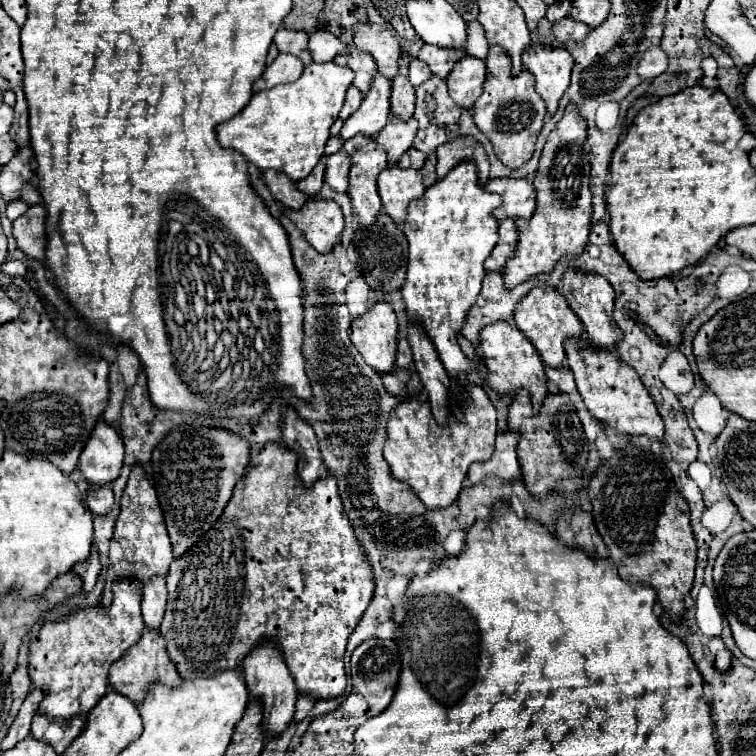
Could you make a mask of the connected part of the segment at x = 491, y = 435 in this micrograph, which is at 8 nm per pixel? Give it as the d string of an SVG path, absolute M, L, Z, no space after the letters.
M482 384L466 386L466 390L464 390L464 420L456 420L452 416L444 424L438 424L434 420L428 400L420 400L420 396L412 396L412 398L400 402L390 414L390 420L386 426L384 458L392 468L392 476L406 482L416 492L416 496L426 504L426 508L444 508L444 506L450 506L458 498L458 492L466 478L468 466L472 462L482 462L492 456L496 434L498 434L496 408Z

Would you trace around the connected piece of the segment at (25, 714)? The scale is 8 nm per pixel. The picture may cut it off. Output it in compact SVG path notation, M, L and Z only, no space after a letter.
M36 688L30 690L30 694L24 700L24 704L22 704L16 720L12 722L6 738L2 740L2 750L14 748L20 740L24 740L30 734L30 722L32 722L32 716L36 714L38 704L42 702L42 698L44 698L44 690L36 690Z

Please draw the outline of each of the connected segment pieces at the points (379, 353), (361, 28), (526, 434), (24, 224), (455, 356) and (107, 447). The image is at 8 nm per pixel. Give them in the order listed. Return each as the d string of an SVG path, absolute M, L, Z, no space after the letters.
M378 302L370 306L362 316L352 322L350 340L356 344L364 360L386 374L394 368L394 356L398 346L398 320L394 308L388 302Z
M368 20L356 22L354 26L354 44L360 50L372 54L378 72L386 78L394 78L398 72L398 58L402 54L398 38L380 24L372 24Z
M518 390L508 412L508 428L520 430L522 434L516 452L522 478L532 496L544 500L550 488L558 490L560 494L576 494L576 490L582 486L582 472L588 458L588 440L576 408L570 404L566 394L548 394L540 412L534 412L528 390Z
M40 204L30 206L24 216L16 218L12 232L18 248L26 256L38 262L46 260L46 210Z
M462 162L408 206L404 234L410 252L406 282L402 286L406 314L424 326L450 376L472 370L472 362L460 350L456 334L480 294L486 274L484 260L498 242L498 220L492 210L500 204L498 194L488 192L480 184L476 164Z
M100 420L94 426L92 436L80 454L80 472L84 480L100 486L110 484L120 476L122 462L124 462L122 436L104 420Z

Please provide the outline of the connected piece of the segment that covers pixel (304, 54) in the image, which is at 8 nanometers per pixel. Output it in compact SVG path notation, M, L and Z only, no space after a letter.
M280 28L274 36L274 44L278 46L280 52L290 52L290 54L298 56L304 64L312 62L310 54L308 54L308 34L304 34L304 32Z

